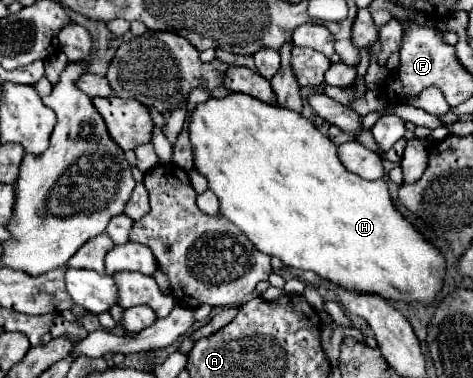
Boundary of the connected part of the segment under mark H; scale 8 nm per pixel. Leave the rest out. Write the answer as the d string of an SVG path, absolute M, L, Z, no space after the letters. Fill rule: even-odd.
M230 93L222 99L210 97L206 103L196 105L196 109L192 111L190 121L188 121L188 137L190 137L192 155L194 155L194 169L208 179L208 189L220 201L220 215L224 215L228 221L232 221L256 245L258 251L282 259L284 265L314 271L320 277L326 277L326 279L330 279L330 281L334 281L334 283L338 283L346 289L352 289L352 291L358 291L358 293L378 293L386 299L430 303L436 297L436 293L442 289L444 255L436 247L426 243L424 237L396 211L396 207L390 201L386 181L384 179L368 181L368 179L358 177L356 173L348 173L346 167L340 165L340 159L336 155L336 145L326 135L322 135L314 127L314 123L304 119L300 113L294 113L292 109L286 109L286 107L264 103L264 101L254 99L246 93Z

